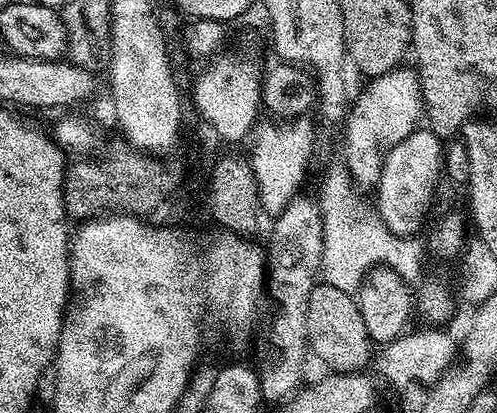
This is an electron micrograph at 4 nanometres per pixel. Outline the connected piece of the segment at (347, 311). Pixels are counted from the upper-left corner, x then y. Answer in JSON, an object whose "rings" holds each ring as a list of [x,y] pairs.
{"rings":[[[322,281],[314,284],[309,295],[307,331],[310,352],[338,374],[362,372],[372,362],[371,351],[375,347],[363,322],[361,306],[350,293]]]}

